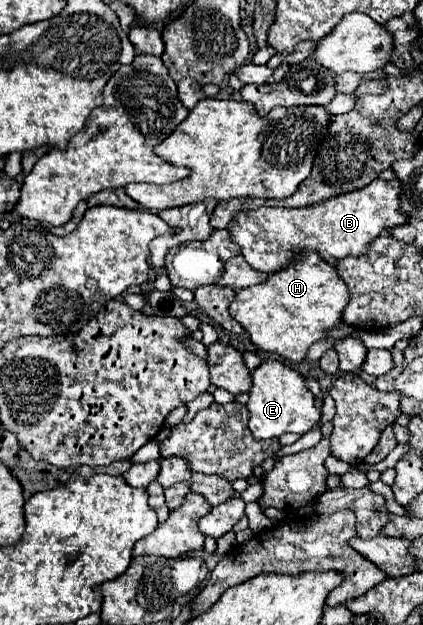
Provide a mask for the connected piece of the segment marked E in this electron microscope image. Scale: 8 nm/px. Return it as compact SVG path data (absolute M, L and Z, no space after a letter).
M270 358L262 362L256 370L252 370L250 378L252 378L252 388L248 390L250 398L246 406L250 412L248 428L254 440L278 438L286 432L306 434L318 422L320 414L314 406L314 394L306 388L304 378L284 362Z

